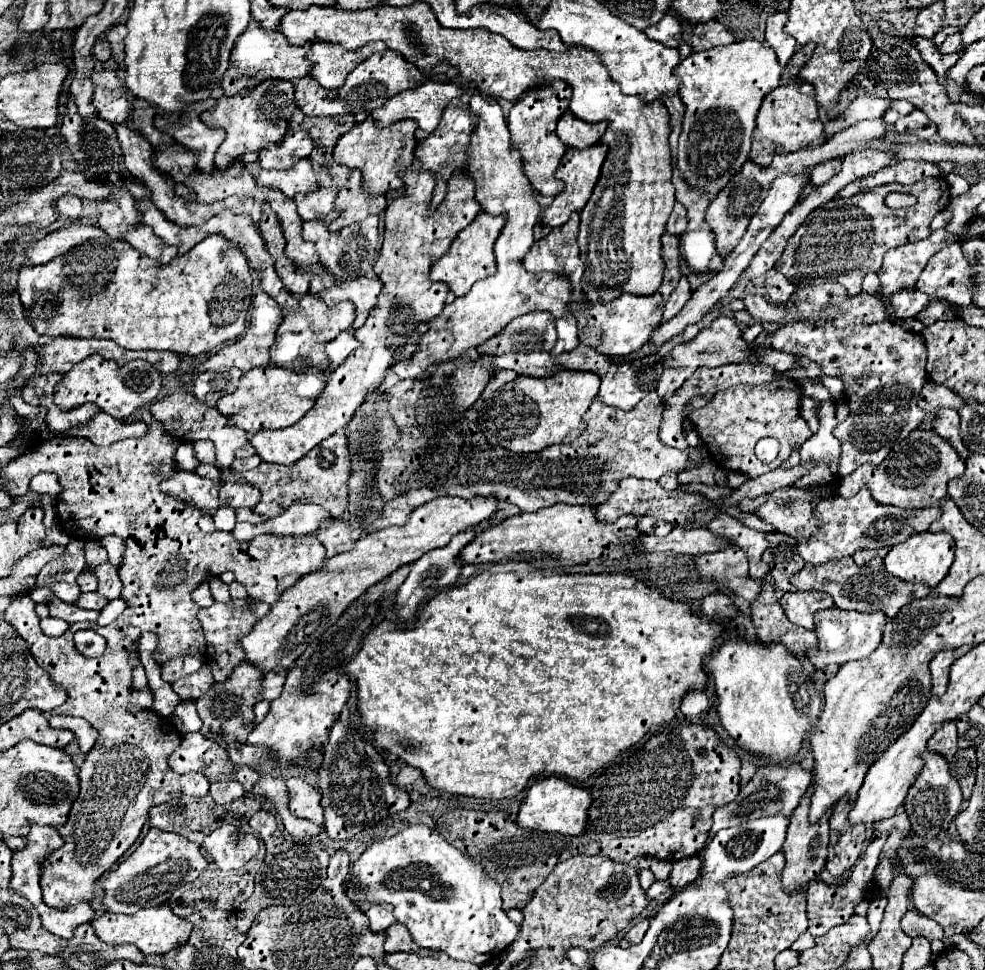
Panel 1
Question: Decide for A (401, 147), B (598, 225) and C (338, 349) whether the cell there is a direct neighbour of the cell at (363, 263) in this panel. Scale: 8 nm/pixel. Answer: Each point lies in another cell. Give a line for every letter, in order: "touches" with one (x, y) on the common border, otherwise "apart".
A: apart
B: apart
C: apart

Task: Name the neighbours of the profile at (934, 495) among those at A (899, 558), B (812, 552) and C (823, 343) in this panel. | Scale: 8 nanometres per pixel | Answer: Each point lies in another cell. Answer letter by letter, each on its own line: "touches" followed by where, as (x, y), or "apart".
A: apart
B: touches (881, 503)
C: touches (883, 459)

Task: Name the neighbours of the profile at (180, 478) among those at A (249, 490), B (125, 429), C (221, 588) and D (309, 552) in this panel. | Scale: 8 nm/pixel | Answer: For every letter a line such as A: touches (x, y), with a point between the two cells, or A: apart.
A: touches (218, 494)
B: apart
C: apart
D: touches (176, 498)

